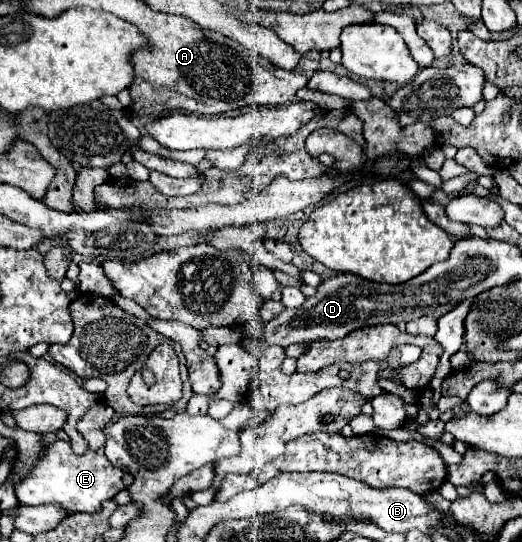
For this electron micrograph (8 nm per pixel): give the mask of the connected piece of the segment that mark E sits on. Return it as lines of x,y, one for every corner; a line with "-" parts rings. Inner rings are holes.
56,440
52,446
46,448
44,456
40,458
40,462
36,466
36,474
16,486
16,498
22,506
38,506
38,504
46,504
46,502
56,502
70,514
72,512
92,514
102,508
104,500
110,500
120,490
128,488
132,484
132,480
134,480
132,474
112,466
102,450
76,456
68,442

